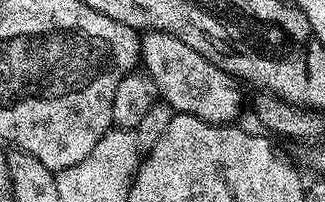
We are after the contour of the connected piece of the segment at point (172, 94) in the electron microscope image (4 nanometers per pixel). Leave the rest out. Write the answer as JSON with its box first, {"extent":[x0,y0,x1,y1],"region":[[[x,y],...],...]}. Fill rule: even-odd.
{"extent":[139,31,243,125],"region":[[[144,31],[139,41],[142,70],[158,91],[158,98],[169,104],[176,113],[192,115],[206,123],[231,125],[243,111],[240,84],[213,65],[197,49],[189,49],[185,41],[160,31]]]}

